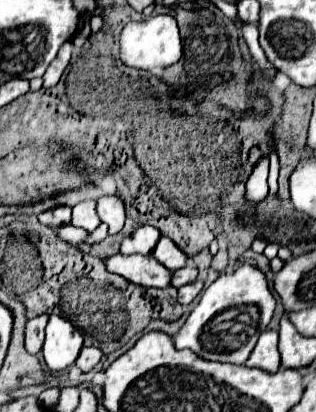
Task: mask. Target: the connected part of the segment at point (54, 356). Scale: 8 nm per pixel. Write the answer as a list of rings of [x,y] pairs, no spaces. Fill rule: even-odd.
[[[51,314],[49,324],[45,328],[45,344],[43,356],[49,370],[65,370],[75,364],[81,348],[83,348],[83,334],[65,318]]]

